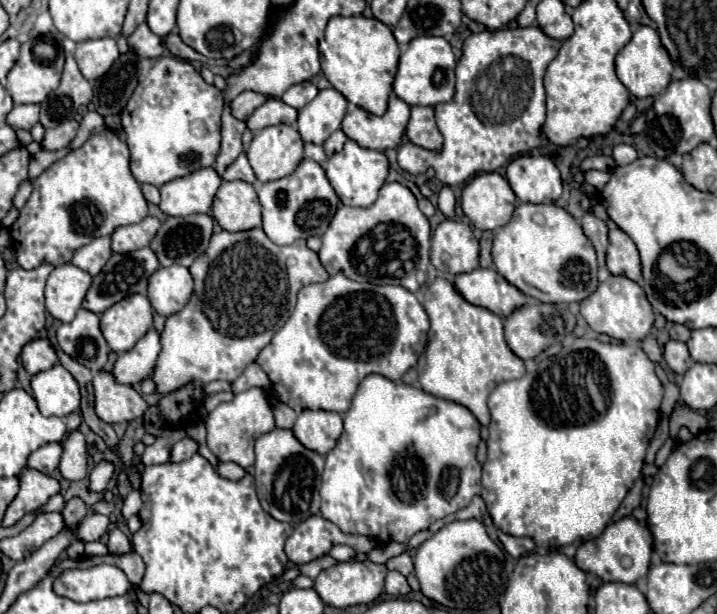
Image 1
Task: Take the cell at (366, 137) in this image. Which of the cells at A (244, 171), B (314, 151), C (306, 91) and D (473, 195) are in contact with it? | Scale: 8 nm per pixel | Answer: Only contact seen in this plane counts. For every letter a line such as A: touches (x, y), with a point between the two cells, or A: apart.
A: apart
B: apart
C: apart
D: apart

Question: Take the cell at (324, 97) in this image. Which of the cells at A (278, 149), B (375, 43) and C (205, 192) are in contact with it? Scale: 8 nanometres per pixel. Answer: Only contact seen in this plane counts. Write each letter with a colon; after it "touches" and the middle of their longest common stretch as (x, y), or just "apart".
A: touches (299, 135)
B: touches (341, 94)
C: apart

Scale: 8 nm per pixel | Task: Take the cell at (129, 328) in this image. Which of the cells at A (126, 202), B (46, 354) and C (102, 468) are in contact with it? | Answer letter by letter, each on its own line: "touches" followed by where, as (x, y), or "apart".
A: apart
B: apart
C: apart

